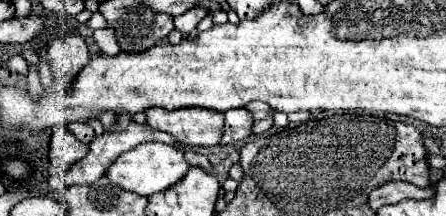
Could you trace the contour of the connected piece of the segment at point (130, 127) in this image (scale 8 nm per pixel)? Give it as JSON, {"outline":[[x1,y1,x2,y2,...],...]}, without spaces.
{"outline":[[116,115,116,123,114,123,112,131,104,131,102,135,96,135,96,137,94,137,94,141,90,143,90,151,88,151,88,155,86,155,84,159,80,159,78,163,74,163,74,167,70,169,70,173,66,173,66,175,64,175,66,185,94,183,96,179,100,179,100,177,104,175,104,171,108,171,108,163,114,163,114,159,116,159,116,157,120,157,124,151,130,151,132,147,136,147,136,145,140,145,140,143,148,143,146,139,156,139,156,141,160,141,160,143,174,145,176,149,184,151,184,155,186,155,186,159,188,159,188,163,190,163,190,165,200,165,204,171,208,169,210,173,214,171,214,169,212,169,212,165,210,165,210,161,208,161,204,155,194,153,192,149,186,149,186,147,178,145,176,141,170,141,170,135,168,135,168,133,164,133,164,131,156,131,156,129,152,129,152,127,148,127,148,125,140,125,140,123,136,123,136,121,132,119,132,115]]}

